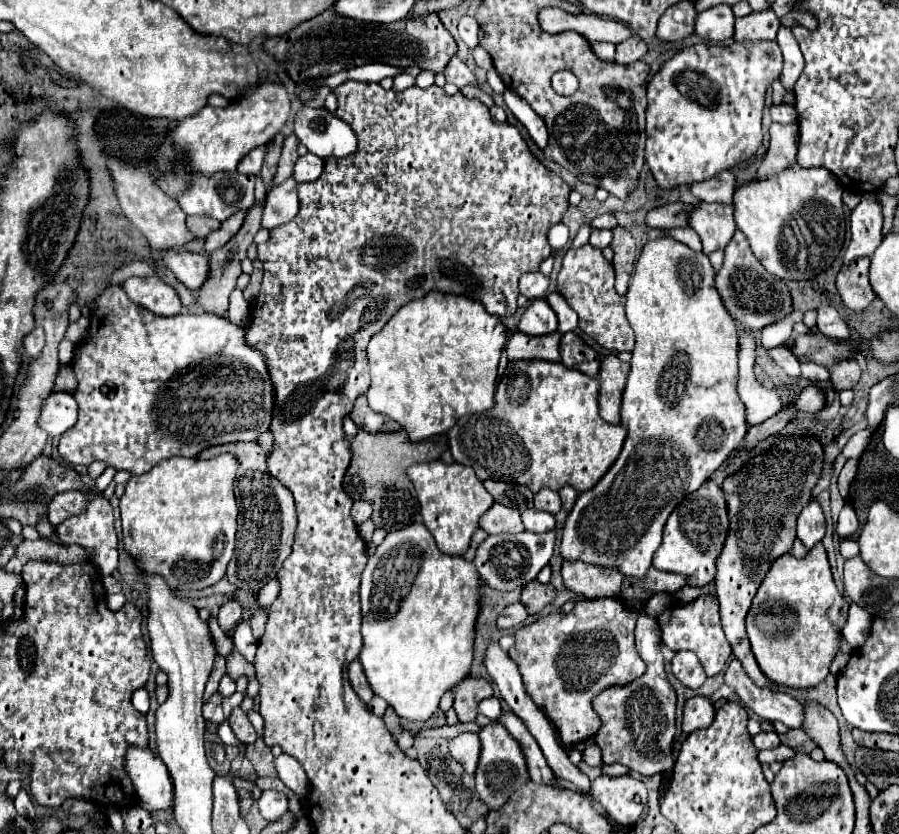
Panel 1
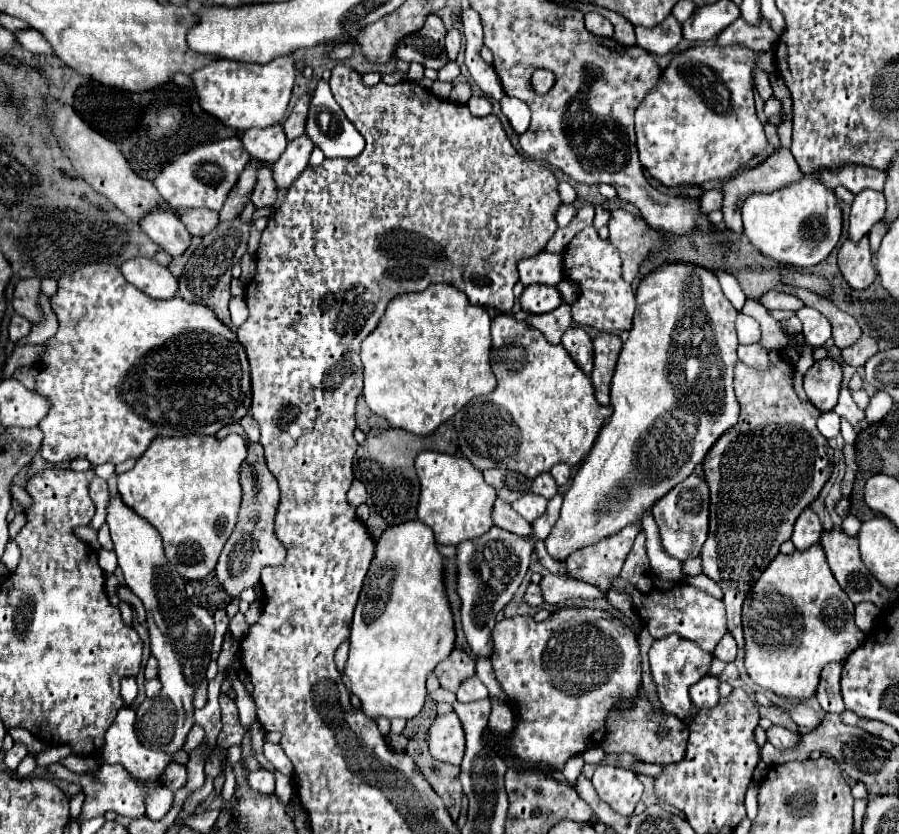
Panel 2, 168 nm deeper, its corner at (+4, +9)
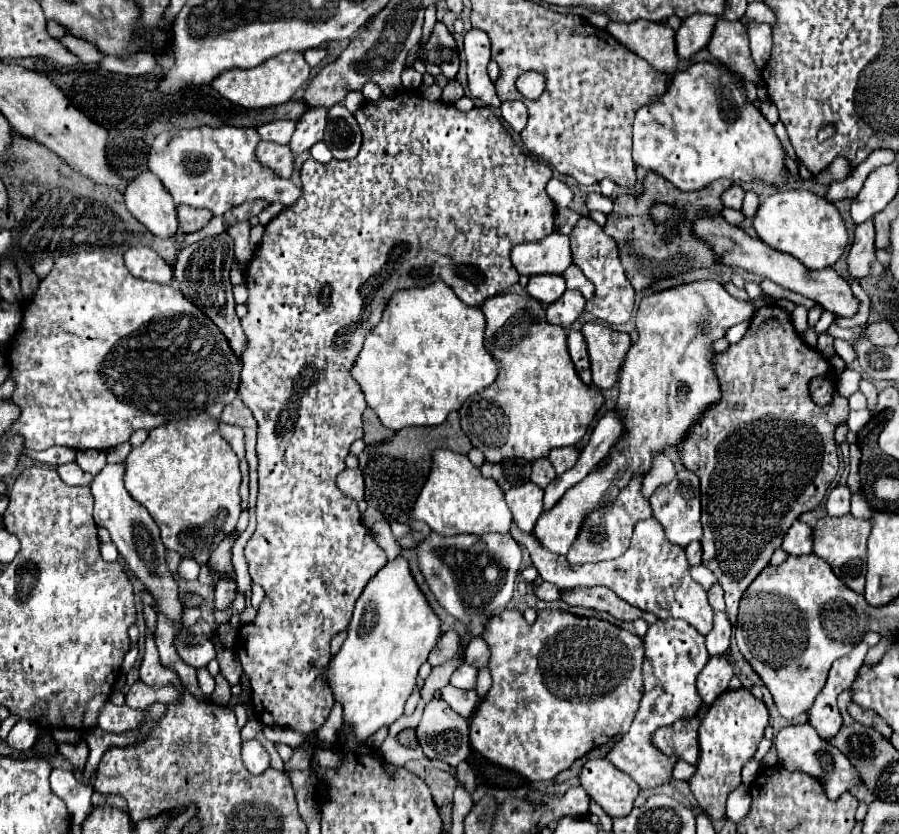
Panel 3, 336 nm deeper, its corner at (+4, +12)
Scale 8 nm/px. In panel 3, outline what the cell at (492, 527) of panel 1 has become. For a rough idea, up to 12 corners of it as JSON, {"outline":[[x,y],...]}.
{"outline":[[656,518],[620,558],[574,566],[512,524],[532,564],[560,590],[606,586],[658,618],[714,626],[684,548]]}

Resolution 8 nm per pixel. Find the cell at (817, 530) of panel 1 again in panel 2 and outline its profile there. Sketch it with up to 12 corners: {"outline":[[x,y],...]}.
{"outline":[[812,509],[796,521],[790,541],[796,549],[816,545],[822,523]]}

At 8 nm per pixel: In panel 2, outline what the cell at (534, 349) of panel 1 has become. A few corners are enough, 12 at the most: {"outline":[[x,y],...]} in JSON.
{"outline":[[568,303],[558,309],[532,315],[530,327],[542,331],[558,345],[562,333],[572,325]]}

